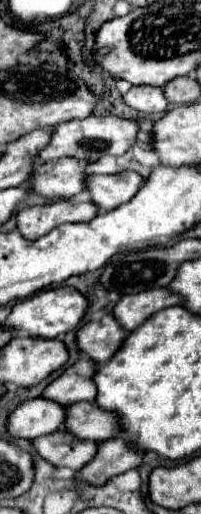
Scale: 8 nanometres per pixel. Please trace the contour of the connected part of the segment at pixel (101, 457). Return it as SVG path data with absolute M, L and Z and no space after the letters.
M121 437L107 439L103 443L97 443L97 455L81 471L75 473L75 479L99 487L105 485L113 475L121 475L129 469L139 467L141 459L143 455L133 455Z

